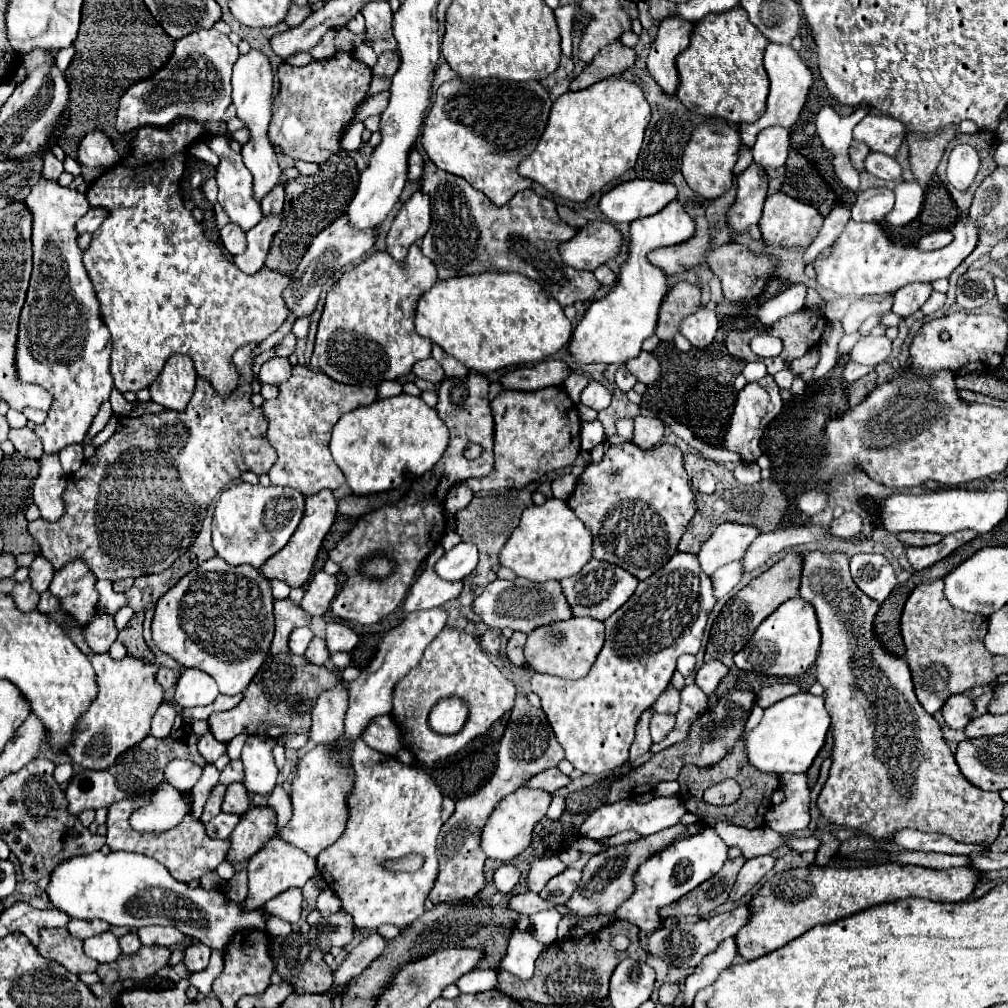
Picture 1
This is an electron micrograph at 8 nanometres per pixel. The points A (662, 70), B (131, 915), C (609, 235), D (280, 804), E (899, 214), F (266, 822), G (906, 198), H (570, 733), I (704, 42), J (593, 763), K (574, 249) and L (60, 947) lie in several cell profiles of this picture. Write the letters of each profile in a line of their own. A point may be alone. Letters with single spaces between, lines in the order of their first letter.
A
B
C K
D
E G
F
H J
I
L

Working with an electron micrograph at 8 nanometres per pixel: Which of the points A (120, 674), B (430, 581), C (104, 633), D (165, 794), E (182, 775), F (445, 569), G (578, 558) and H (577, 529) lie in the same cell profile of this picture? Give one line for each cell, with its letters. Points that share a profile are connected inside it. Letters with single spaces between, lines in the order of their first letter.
A
B
C
D
E
F
G H

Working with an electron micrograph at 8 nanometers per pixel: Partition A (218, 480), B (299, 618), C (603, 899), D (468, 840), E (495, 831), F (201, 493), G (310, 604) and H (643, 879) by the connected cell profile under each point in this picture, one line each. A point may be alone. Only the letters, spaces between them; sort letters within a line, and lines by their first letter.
A F
B
C
D
E
G
H

